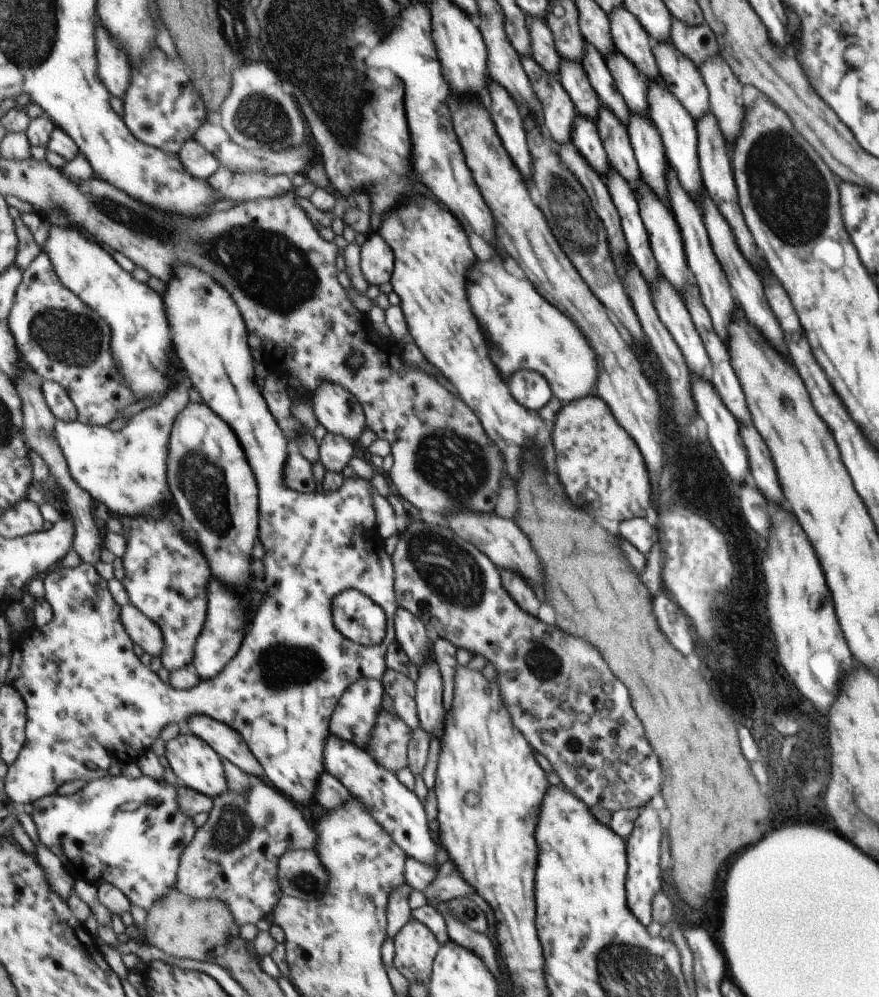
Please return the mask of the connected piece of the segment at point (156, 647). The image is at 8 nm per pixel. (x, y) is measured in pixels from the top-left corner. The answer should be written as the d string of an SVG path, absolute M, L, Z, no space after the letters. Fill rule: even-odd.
M133 604L122 607L121 618L131 638L151 657L161 658L165 637L161 627Z

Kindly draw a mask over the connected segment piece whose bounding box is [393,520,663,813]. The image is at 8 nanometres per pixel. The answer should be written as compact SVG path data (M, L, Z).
M424 520L413 522L401 532L393 562L399 605L423 620L433 640L445 638L457 648L471 650L491 662L498 673L496 679L512 725L533 750L549 761L565 789L572 791L589 808L604 808L611 813L619 809L636 809L661 790L661 766L643 736L641 721L629 704L627 688L609 672L601 654L589 642L568 632L563 634L560 627L529 616L516 602L511 602L509 592L501 584L499 568L479 547L457 536L449 526L433 526Z

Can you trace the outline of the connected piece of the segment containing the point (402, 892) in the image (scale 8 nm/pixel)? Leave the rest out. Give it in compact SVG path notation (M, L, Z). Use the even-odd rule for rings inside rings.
M405 882L396 888L387 902L387 937L395 938L401 929L413 918L409 896L413 887Z

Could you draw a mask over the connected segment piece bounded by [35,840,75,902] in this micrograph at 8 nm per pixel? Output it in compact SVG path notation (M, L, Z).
M41 840L35 844L36 857L38 861L44 866L49 884L52 889L67 902L73 894L73 883L75 878L69 874L65 868L63 861L57 856L46 844Z

